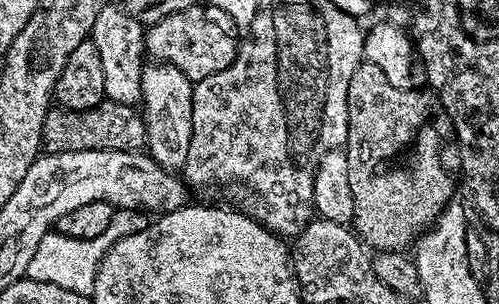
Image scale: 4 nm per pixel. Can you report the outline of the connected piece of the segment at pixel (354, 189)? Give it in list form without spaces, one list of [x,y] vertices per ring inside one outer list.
[[[432,129],[422,131],[416,147],[416,155],[402,167],[402,171],[392,171],[376,177],[350,177],[350,193],[354,193],[354,213],[351,226],[365,248],[373,252],[405,250],[425,229],[436,222],[445,207],[453,202],[458,191],[458,172],[460,169],[460,148],[455,138],[442,143]]]

